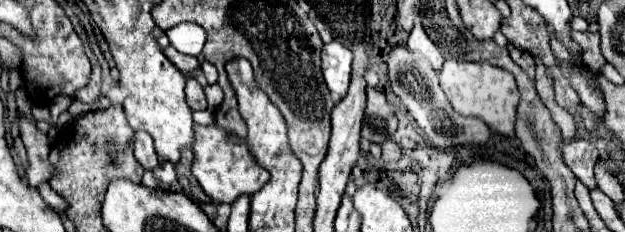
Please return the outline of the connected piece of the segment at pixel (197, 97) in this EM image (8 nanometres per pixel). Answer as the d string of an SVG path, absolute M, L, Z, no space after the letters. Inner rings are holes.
M196 80L186 82L186 102L190 110L206 110L206 96Z

